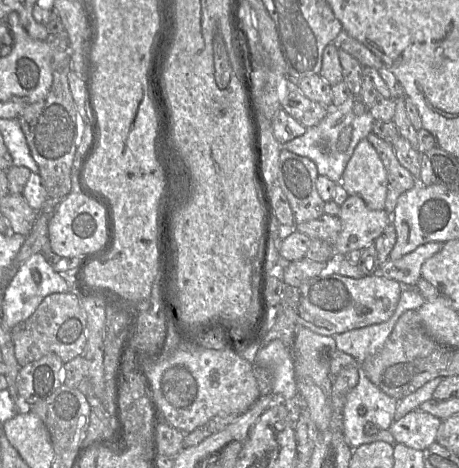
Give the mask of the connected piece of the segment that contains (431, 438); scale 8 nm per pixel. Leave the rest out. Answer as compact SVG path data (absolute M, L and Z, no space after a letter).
M418 408L393 421L389 430L396 443L424 451L437 440L442 422L443 420Z

